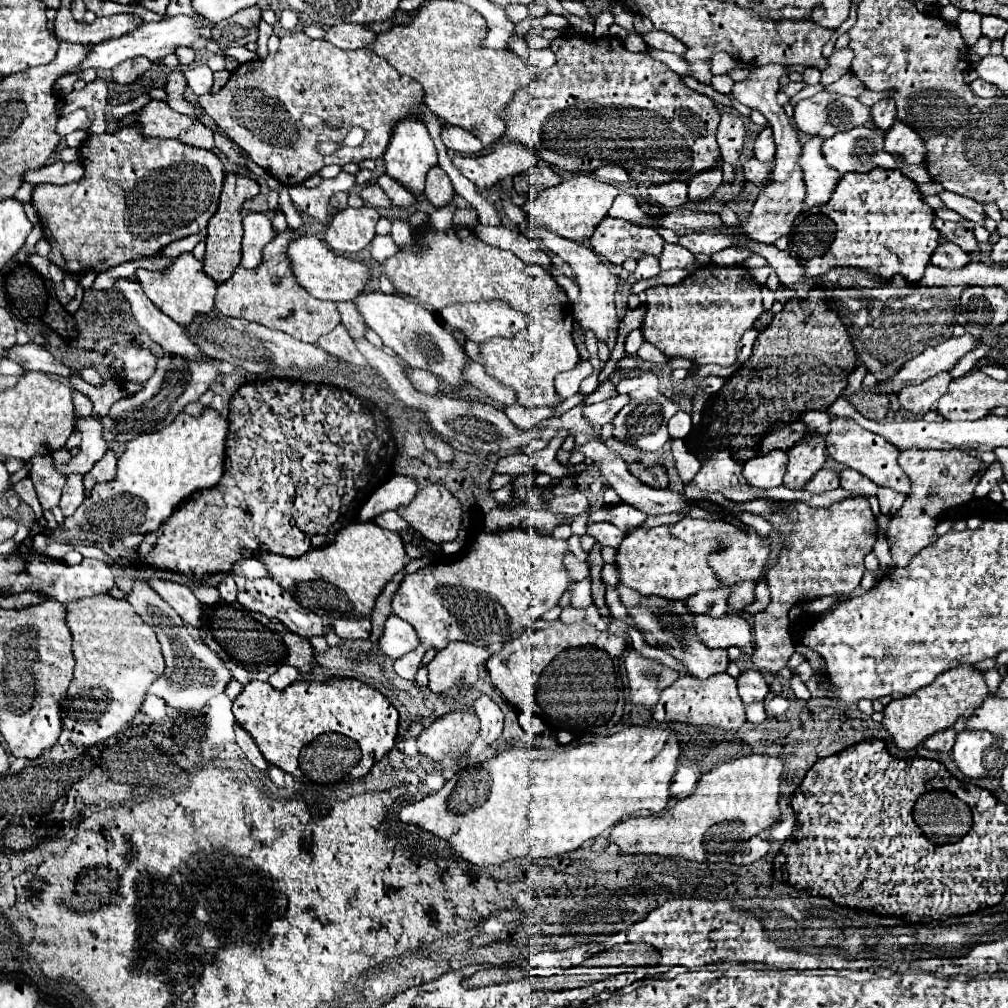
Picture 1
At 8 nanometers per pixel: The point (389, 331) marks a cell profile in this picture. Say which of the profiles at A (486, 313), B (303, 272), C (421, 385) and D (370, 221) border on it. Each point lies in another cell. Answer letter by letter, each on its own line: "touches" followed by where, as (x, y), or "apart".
A: touches (444, 323)
B: touches (358, 293)
C: touches (426, 370)
D: apart

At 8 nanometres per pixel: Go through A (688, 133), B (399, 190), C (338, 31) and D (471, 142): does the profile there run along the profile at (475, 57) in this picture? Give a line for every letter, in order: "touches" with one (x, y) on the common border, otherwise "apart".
A: touches (510, 102)
B: apart
C: touches (371, 41)
D: touches (468, 132)

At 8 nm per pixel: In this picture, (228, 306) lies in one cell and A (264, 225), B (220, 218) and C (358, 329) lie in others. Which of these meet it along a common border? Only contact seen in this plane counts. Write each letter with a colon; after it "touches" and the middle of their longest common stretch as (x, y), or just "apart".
A: touches (260, 259)
B: touches (229, 276)
C: touches (337, 311)

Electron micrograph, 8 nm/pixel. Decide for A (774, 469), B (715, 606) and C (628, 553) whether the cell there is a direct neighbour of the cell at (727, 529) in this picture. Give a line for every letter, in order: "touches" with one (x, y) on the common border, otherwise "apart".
A: apart
B: touches (728, 595)
C: touches (700, 541)

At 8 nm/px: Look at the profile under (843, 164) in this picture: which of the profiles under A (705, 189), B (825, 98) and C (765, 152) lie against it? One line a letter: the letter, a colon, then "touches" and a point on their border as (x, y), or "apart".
A: apart
B: touches (846, 130)
C: apart

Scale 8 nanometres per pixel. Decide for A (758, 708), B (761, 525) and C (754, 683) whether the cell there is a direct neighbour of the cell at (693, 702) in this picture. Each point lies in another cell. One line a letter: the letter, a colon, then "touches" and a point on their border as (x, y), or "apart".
A: touches (745, 714)
B: apart
C: touches (738, 693)

